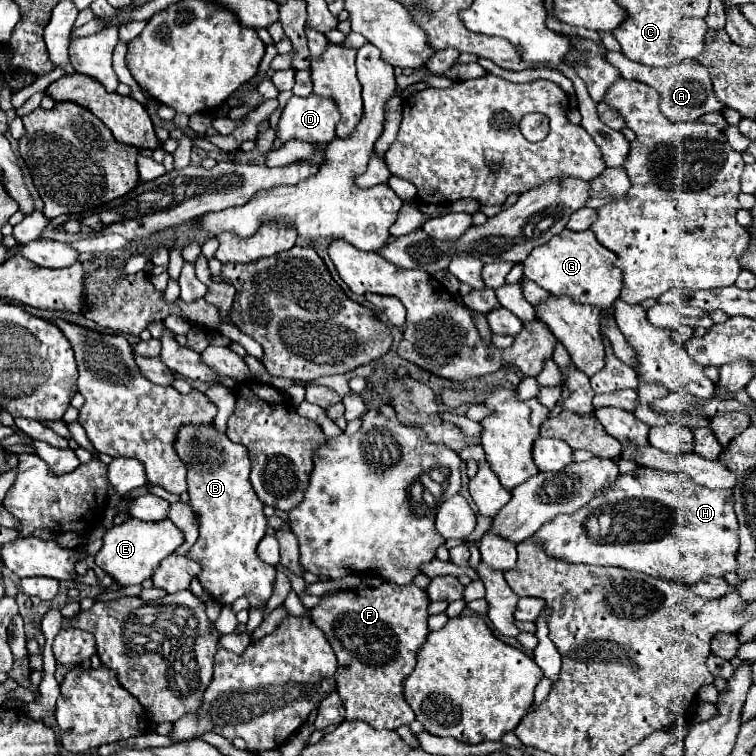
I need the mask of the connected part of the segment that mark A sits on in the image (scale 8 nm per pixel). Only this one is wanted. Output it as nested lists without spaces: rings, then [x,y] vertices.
[[[607,52],[607,60],[615,68],[619,68],[623,78],[637,80],[637,82],[643,82],[643,84],[655,88],[661,96],[661,112],[665,116],[669,116],[671,120],[677,120],[677,122],[691,120],[693,122],[693,120],[699,120],[699,116],[703,116],[705,112],[719,112],[719,110],[725,108],[713,94],[713,84],[709,82],[707,68],[693,62],[693,60],[683,60],[679,64],[667,66],[667,68],[653,68],[653,66],[647,66],[647,64],[633,62],[621,52]]]

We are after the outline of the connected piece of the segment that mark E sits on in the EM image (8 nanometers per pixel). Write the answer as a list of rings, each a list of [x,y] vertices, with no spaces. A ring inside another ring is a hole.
[[[129,515],[127,520],[119,526],[111,526],[103,534],[103,548],[95,556],[99,568],[115,578],[115,582],[123,586],[141,584],[143,580],[151,578],[155,568],[161,564],[163,558],[175,552],[177,546],[185,542],[183,532],[171,520],[157,520],[157,522],[143,522],[139,518]]]

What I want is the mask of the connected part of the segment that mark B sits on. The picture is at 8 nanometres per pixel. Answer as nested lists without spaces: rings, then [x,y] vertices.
[[[185,424],[175,438],[175,452],[187,468],[189,506],[199,526],[199,538],[187,556],[201,564],[199,582],[219,604],[247,596],[251,606],[265,606],[273,594],[275,568],[257,556],[257,544],[267,532],[263,504],[249,482],[251,460],[243,444],[231,442],[215,424]]]

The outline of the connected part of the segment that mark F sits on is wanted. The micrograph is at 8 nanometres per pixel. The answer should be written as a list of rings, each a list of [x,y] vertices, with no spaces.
[[[383,582],[377,588],[337,590],[333,594],[325,594],[321,602],[311,608],[313,624],[323,630],[337,656],[337,692],[341,696],[347,720],[367,722],[375,730],[397,730],[399,726],[415,720],[413,710],[403,700],[401,682],[413,670],[417,650],[421,648],[421,644],[425,644],[425,638],[429,634],[427,606],[429,602],[425,602],[425,590],[421,590],[419,586],[397,586]]]

